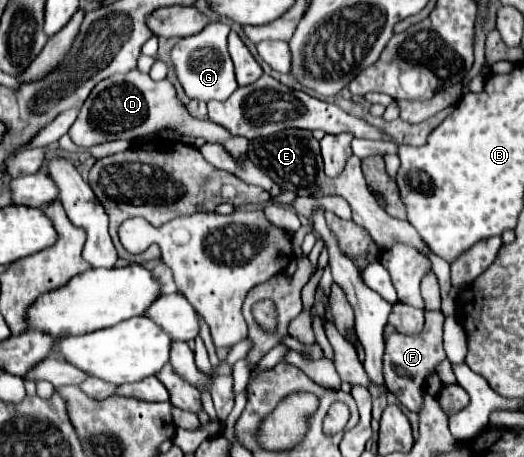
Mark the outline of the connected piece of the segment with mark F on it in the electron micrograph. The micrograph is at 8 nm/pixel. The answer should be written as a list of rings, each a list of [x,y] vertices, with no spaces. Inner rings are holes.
[[[425,312],[425,326],[419,334],[391,334],[385,342],[385,358],[383,358],[383,374],[385,374],[385,386],[387,390],[397,398],[397,402],[411,410],[421,412],[423,408],[423,392],[425,392],[425,380],[431,372],[437,370],[437,366],[445,360],[443,350],[443,314],[441,312]]]

